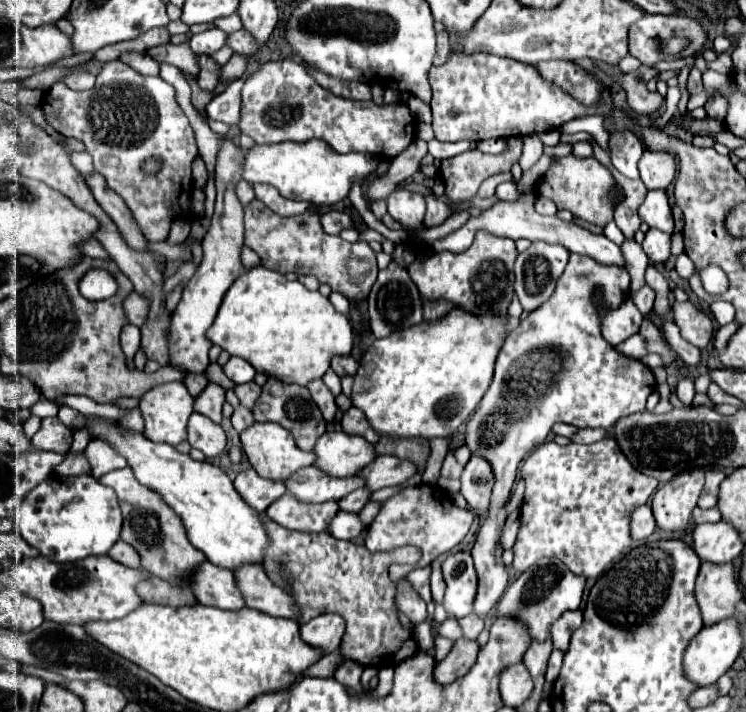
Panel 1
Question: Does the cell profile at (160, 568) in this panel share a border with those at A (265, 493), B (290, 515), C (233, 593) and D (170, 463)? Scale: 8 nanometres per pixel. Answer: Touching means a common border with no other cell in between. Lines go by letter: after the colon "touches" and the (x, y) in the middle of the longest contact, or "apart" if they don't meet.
A: apart
B: apart
C: touches (194, 573)
D: touches (170, 508)

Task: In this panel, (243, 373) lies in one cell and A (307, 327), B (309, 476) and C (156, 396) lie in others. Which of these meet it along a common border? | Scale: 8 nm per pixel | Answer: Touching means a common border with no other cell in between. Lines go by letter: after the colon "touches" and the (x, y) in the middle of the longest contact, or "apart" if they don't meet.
A: touches (246, 360)
B: apart
C: apart

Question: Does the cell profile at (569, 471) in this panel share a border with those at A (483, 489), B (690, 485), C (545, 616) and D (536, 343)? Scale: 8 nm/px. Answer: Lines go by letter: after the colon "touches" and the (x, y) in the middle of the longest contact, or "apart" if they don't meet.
A: apart
B: touches (653, 493)
C: touches (560, 560)
D: touches (525, 457)

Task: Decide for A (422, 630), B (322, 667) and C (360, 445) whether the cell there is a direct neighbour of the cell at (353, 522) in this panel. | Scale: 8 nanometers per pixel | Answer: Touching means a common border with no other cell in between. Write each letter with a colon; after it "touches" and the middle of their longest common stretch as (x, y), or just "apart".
A: apart
B: apart
C: apart

